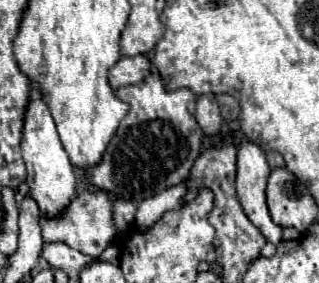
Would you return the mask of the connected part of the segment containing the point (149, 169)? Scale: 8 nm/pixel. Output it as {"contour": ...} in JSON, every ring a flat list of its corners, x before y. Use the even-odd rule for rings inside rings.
{"contour":[[148,75,144,81,140,81,136,85,120,87,120,89,116,89,116,95,122,101,128,101,130,111,122,119,100,165,88,169,88,181,94,183,96,187,104,189,112,199,130,199,136,203,186,181,190,167,194,165,196,157,200,155,202,141,204,141,204,133,194,119,196,95,190,89,174,89,174,91,166,89,166,81,160,75,156,75,156,77]]}

